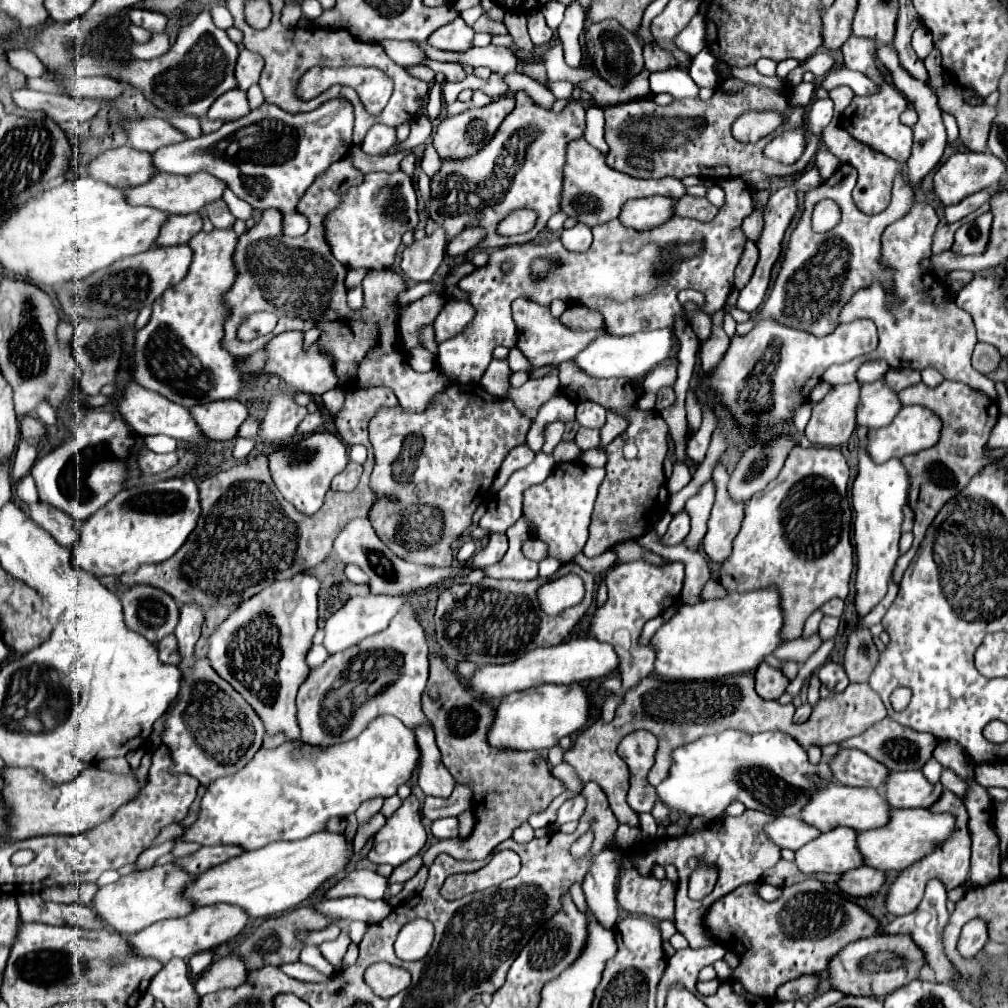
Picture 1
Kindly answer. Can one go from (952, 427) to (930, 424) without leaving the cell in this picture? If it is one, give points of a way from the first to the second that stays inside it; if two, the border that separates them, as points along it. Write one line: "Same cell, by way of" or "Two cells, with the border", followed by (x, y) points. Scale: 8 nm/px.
Two cells, with the border (901, 460), (907, 455), (924, 451), (936, 445), (942, 429), (941, 418), (937, 417), (937, 414), (927, 409), (927, 407), (920, 405), (902, 406)

